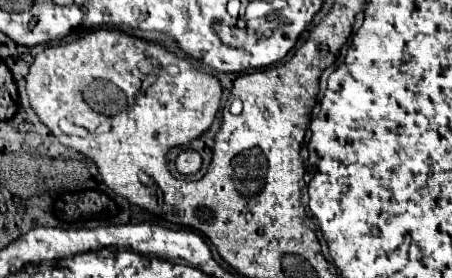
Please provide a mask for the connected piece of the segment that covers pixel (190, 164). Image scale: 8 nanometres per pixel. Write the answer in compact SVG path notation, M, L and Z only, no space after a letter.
M182 150L176 158L176 168L180 174L194 174L200 170L202 158L194 150Z

